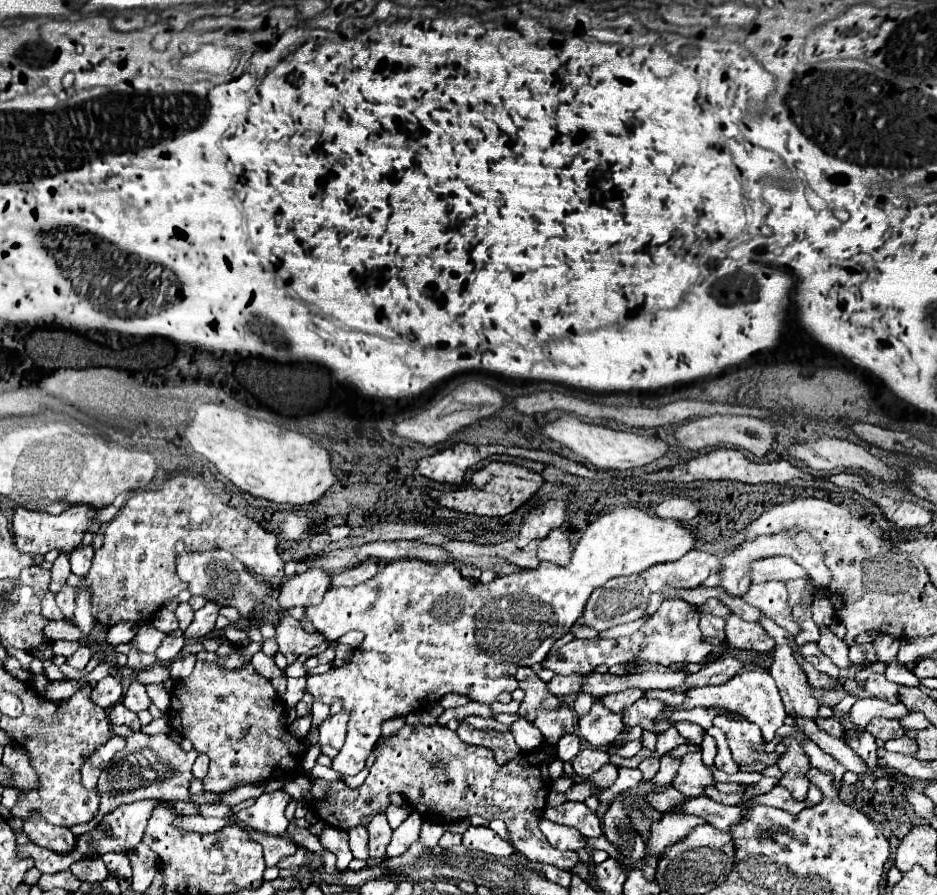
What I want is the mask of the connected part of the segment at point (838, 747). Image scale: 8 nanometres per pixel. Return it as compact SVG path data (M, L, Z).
M794 720L806 734L808 738L818 744L826 754L830 754L832 758L836 758L842 766L846 766L850 772L858 774L858 778L862 780L864 774L870 774L870 768L866 768L866 764L862 764L862 758L850 750L850 746L840 740L840 738L832 738L826 732L822 732L816 724L816 720Z

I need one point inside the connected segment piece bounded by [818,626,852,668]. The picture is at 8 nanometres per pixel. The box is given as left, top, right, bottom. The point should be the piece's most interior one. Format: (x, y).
(837, 650)

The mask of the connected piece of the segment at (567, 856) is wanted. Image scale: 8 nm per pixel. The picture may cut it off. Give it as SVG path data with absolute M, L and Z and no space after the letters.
M518 668L516 680L518 688L524 690L524 700L520 704L518 714L522 718L528 718L528 722L542 732L542 746L530 752L520 752L516 760L510 760L510 764L498 766L494 754L488 748L464 744L458 738L458 734L446 726L406 724L398 732L394 732L392 738L380 740L375 744L376 760L370 768L366 782L360 788L350 790L344 782L316 780L312 790L306 794L308 808L312 808L318 818L326 820L326 824L344 830L358 826L362 816L372 816L372 822L366 828L370 836L368 854L370 858L384 858L386 846L390 844L392 837L392 829L386 820L386 808L390 806L388 796L392 792L400 792L408 798L410 806L422 814L426 822L450 824L454 820L468 818L474 814L488 821L499 819L506 824L508 838L514 844L514 848L522 852L528 860L552 864L562 870L574 868L578 864L578 854L572 850L560 852L558 848L552 848L538 828L552 782L548 766L556 760L558 740L564 734L574 732L574 712L562 698L552 696L548 692L548 686L530 668Z

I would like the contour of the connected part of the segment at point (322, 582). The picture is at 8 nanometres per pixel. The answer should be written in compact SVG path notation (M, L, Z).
M310 568L302 574L284 580L278 592L280 612L288 612L294 606L316 606L322 602L324 592L330 588L330 576L320 568Z

